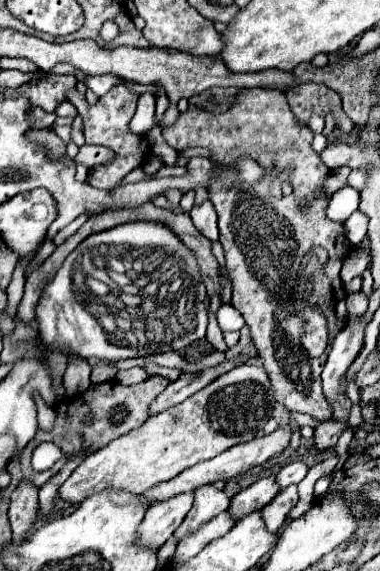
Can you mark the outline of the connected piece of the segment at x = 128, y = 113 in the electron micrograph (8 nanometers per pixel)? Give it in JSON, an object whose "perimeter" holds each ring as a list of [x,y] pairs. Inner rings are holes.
{"perimeter":[[[118,85],[114,89],[110,89],[104,97],[100,97],[94,105],[88,105],[86,101],[86,95],[80,93],[78,89],[70,89],[68,95],[66,95],[66,101],[70,101],[82,121],[84,121],[84,135],[86,135],[86,143],[88,145],[104,145],[108,149],[114,151],[114,159],[104,163],[104,165],[96,165],[88,171],[88,183],[92,187],[98,187],[98,189],[114,189],[120,185],[120,181],[136,167],[144,167],[146,161],[150,159],[150,145],[146,141],[146,137],[142,135],[136,135],[130,131],[128,123],[130,119],[134,117],[134,111],[136,111],[136,101],[138,101],[138,95],[130,93],[126,87]]]}

